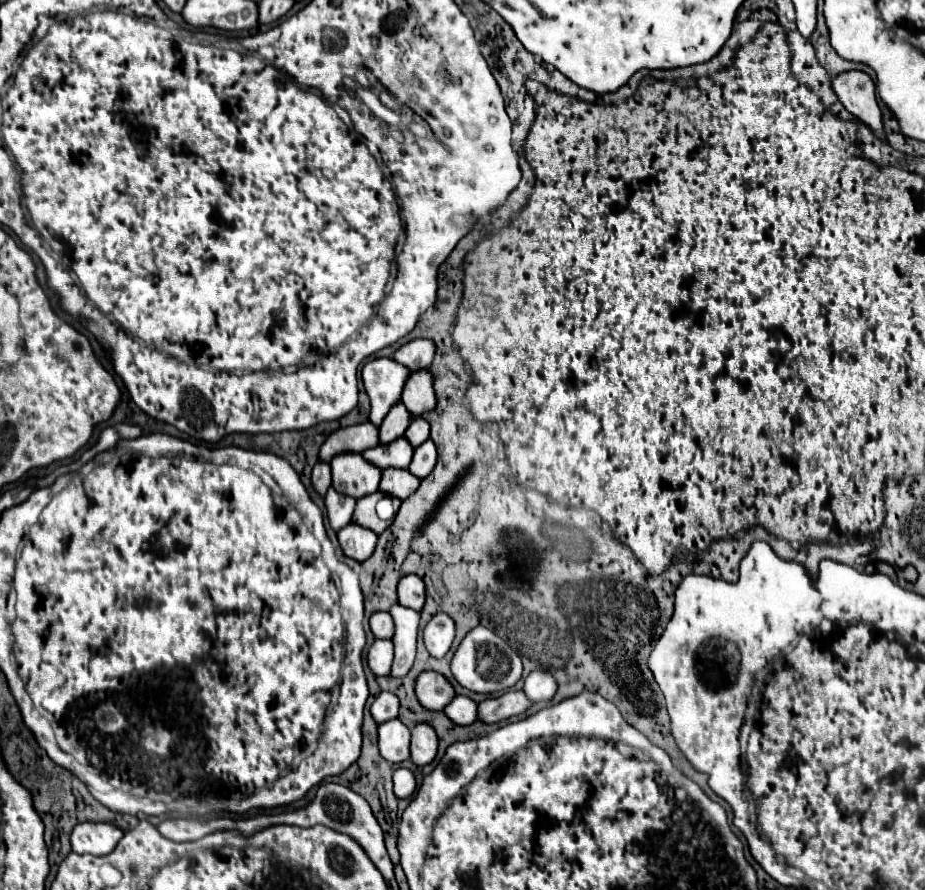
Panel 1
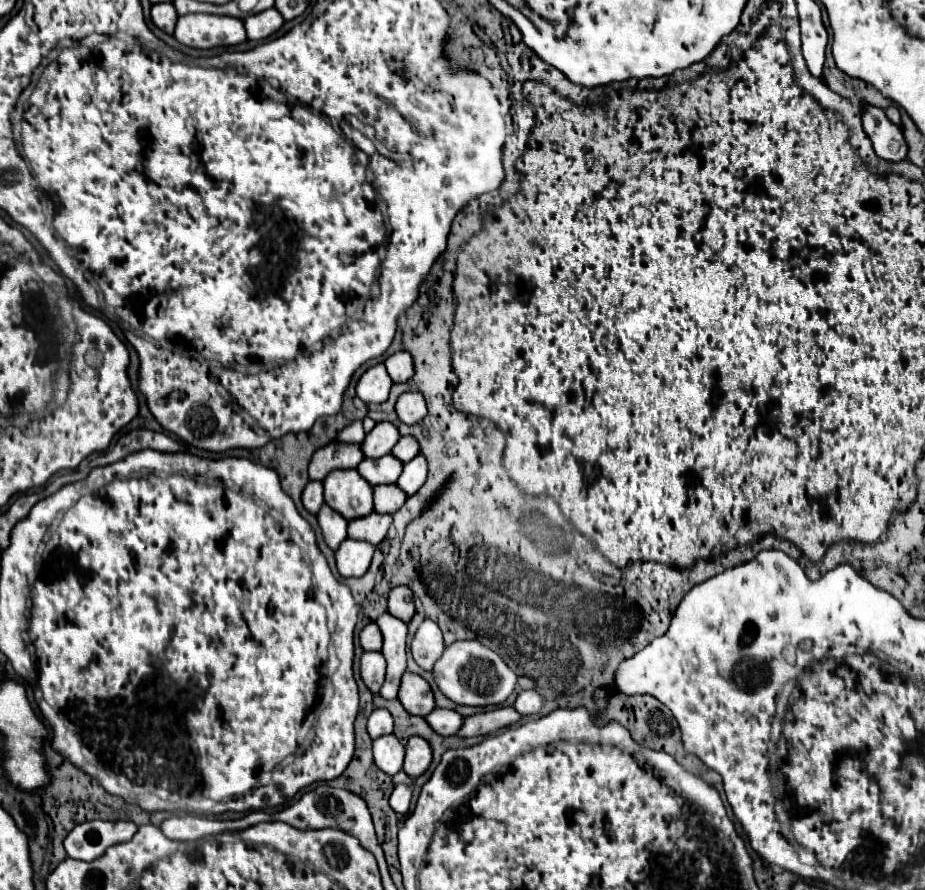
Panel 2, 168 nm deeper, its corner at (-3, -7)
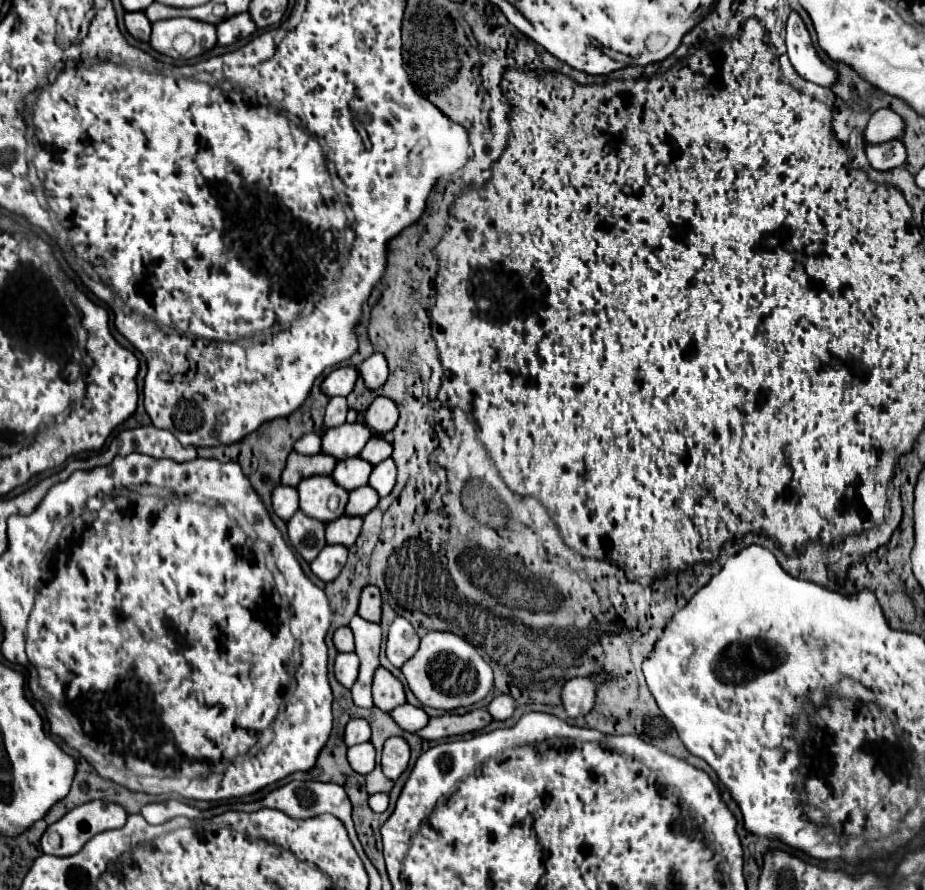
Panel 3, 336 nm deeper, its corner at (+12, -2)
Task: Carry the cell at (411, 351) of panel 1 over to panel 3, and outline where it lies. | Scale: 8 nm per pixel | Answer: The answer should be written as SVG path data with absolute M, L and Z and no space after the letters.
M373 353L369 359L365 359L359 367L359 373L361 373L361 379L365 383L367 389L375 391L379 389L385 381L387 381L387 375L389 375L389 367L385 363L385 357L381 353Z

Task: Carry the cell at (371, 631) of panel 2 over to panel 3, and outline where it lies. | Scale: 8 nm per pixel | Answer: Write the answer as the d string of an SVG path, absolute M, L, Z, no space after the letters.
M339 627L333 633L333 643L339 653L351 653L353 651L353 633L349 631L349 627Z

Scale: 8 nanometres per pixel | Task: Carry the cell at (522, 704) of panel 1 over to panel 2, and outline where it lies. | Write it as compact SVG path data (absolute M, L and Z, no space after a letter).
M504 706L504 708L496 708L496 710L488 710L488 712L480 712L474 716L468 716L464 720L464 728L460 728L458 736L470 738L470 736L486 736L492 734L500 728L512 726L520 720L522 716L516 712L514 706Z

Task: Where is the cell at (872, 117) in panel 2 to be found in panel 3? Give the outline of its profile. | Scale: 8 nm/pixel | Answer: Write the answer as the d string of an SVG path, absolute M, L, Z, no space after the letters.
M893 141L891 145L881 145L881 147L867 147L867 157L873 169L877 171L891 171L907 161L907 153L901 141Z

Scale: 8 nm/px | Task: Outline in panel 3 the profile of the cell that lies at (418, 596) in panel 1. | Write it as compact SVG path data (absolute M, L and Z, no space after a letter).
M373 585L363 587L357 615L361 615L365 621L371 621L371 623L381 621L381 595L379 595L377 587L373 587Z

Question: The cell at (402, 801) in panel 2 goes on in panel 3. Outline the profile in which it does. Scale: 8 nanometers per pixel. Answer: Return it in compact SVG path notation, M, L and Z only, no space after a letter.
M375 793L375 795L369 797L369 807L375 813L383 813L387 809L387 803L389 803L389 797L385 793Z

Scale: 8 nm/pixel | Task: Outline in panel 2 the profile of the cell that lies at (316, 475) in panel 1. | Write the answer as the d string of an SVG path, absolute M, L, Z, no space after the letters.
M310 480L302 492L302 502L306 506L308 512L316 514L320 510L320 506L324 504L324 486L318 480Z

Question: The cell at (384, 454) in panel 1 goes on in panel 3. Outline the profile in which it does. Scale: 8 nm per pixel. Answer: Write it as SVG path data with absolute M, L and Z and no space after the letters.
M353 457L353 459L343 459L343 461L337 461L331 477L337 485L341 485L343 489L347 491L353 491L357 487L363 487L367 485L367 479L369 479L369 471L373 467L369 463L365 463L363 459L359 457Z

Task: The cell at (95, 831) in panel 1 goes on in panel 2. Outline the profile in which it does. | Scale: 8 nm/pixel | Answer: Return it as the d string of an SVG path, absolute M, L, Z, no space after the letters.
M84 822L76 826L64 840L64 848L70 858L80 860L96 860L100 858L108 846L128 842L138 830L132 822Z

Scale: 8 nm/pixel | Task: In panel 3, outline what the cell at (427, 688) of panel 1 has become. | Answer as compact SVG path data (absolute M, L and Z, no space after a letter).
M377 667L373 675L373 703L381 711L393 711L405 703L405 691L399 679L395 679L387 669Z

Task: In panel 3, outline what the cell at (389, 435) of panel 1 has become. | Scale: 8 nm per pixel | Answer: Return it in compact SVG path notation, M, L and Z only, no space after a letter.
M343 423L341 427L331 427L323 431L321 453L331 455L337 461L357 457L369 439L371 439L371 431L365 425Z

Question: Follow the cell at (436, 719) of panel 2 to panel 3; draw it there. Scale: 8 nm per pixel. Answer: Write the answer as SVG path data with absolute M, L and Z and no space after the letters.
M409 703L395 707L393 711L389 711L389 717L403 729L409 733L417 733L421 727L425 727L425 723L429 721L427 713L419 707L413 707Z

